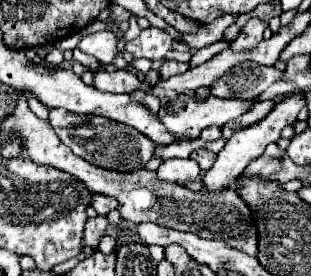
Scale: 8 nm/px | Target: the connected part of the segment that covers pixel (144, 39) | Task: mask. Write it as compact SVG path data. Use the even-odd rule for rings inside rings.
M147 28L125 46L135 58L149 58L149 60L163 60L165 54L175 46L173 38L161 28Z

